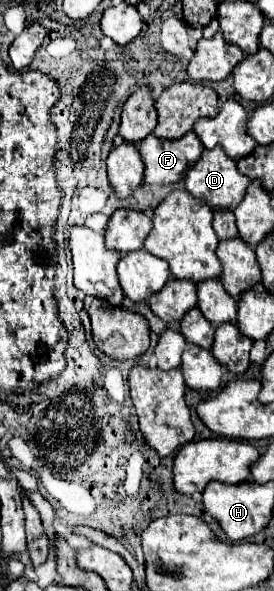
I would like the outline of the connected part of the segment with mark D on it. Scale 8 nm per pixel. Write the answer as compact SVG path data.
M217 145L213 149L205 149L201 153L201 157L197 159L197 163L185 175L185 187L187 187L187 191L191 195L203 199L205 203L209 201L209 205L213 209L231 209L233 211L241 203L241 199L243 199L245 189L247 189L249 183L251 183L251 179L245 177L245 175L241 175L237 171L235 161L223 153L221 145Z

